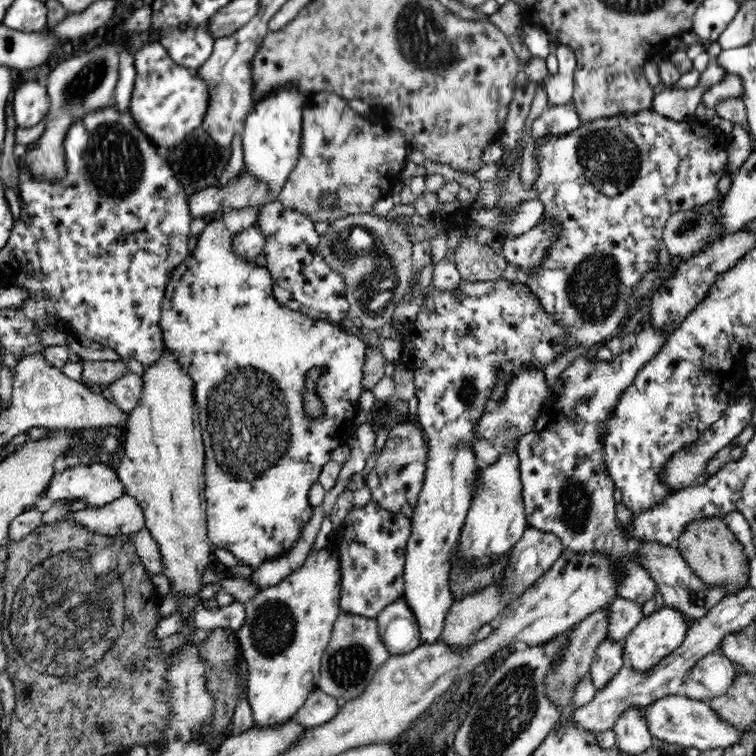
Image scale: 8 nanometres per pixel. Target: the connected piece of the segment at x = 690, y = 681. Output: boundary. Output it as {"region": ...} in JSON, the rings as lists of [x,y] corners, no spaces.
{"region":[[[716,648],[714,652],[700,658],[687,676],[686,692],[690,699],[714,698],[726,693],[736,678],[733,661]]]}

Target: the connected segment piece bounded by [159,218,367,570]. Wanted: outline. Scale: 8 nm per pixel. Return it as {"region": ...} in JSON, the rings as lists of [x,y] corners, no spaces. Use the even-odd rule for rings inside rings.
{"region":[[[222,219],[209,220],[204,230],[197,238],[195,250],[188,253],[184,262],[172,272],[172,278],[166,286],[166,294],[162,300],[162,312],[160,312],[160,329],[165,347],[172,349],[172,353],[178,357],[178,363],[182,369],[192,377],[194,381],[194,397],[199,407],[199,420],[203,444],[205,447],[205,499],[207,500],[207,529],[208,539],[214,548],[223,548],[238,558],[240,564],[250,566],[253,570],[262,562],[273,559],[278,555],[288,552],[294,542],[300,538],[304,525],[310,520],[314,506],[309,503],[309,490],[318,478],[324,464],[330,460],[334,450],[342,444],[343,434],[346,430],[354,430],[354,420],[359,410],[359,396],[363,392],[362,377],[363,364],[367,350],[360,337],[350,330],[338,327],[337,324],[325,320],[316,320],[301,312],[292,310],[278,303],[273,291],[273,280],[270,271],[256,264],[236,256],[232,250],[232,236]],[[310,368],[322,368],[321,375],[314,382],[316,394],[324,402],[326,415],[320,419],[312,420],[306,416],[303,408],[304,392],[306,392],[306,378]]]}

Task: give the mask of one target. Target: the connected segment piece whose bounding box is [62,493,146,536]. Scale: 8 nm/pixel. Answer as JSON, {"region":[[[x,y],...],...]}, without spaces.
{"region":[[[128,493],[101,507],[86,507],[83,510],[68,512],[62,520],[108,536],[131,535],[146,527],[144,511],[138,499]]]}

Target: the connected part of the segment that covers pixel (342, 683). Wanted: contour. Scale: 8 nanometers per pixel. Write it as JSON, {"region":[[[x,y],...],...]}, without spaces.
{"region":[[[342,611],[333,624],[330,642],[321,656],[319,689],[336,698],[353,699],[365,692],[378,667],[390,653],[380,636],[375,618],[351,615]]]}

